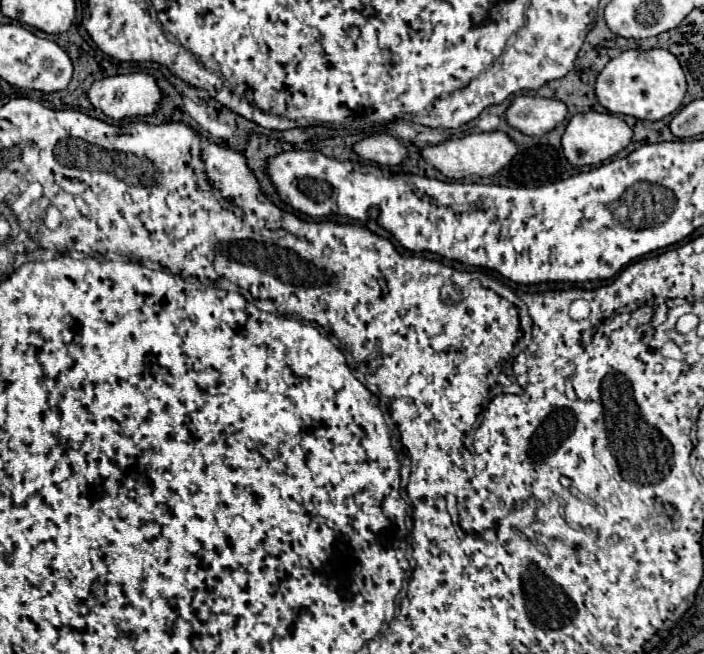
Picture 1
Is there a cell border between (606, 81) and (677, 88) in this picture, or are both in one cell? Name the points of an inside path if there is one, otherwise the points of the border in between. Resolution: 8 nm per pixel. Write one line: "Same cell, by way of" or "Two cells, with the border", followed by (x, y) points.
Same cell, by way of (639, 69)

